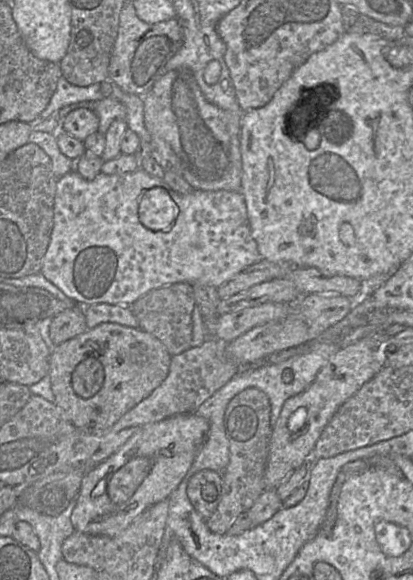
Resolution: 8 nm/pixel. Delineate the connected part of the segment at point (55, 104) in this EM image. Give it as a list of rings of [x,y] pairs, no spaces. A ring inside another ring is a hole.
[[[62,76],[59,78],[57,88],[43,112],[36,118],[38,122],[56,115],[60,109],[79,102],[98,101],[105,98],[101,85],[93,84],[87,87],[78,87],[70,84]]]

